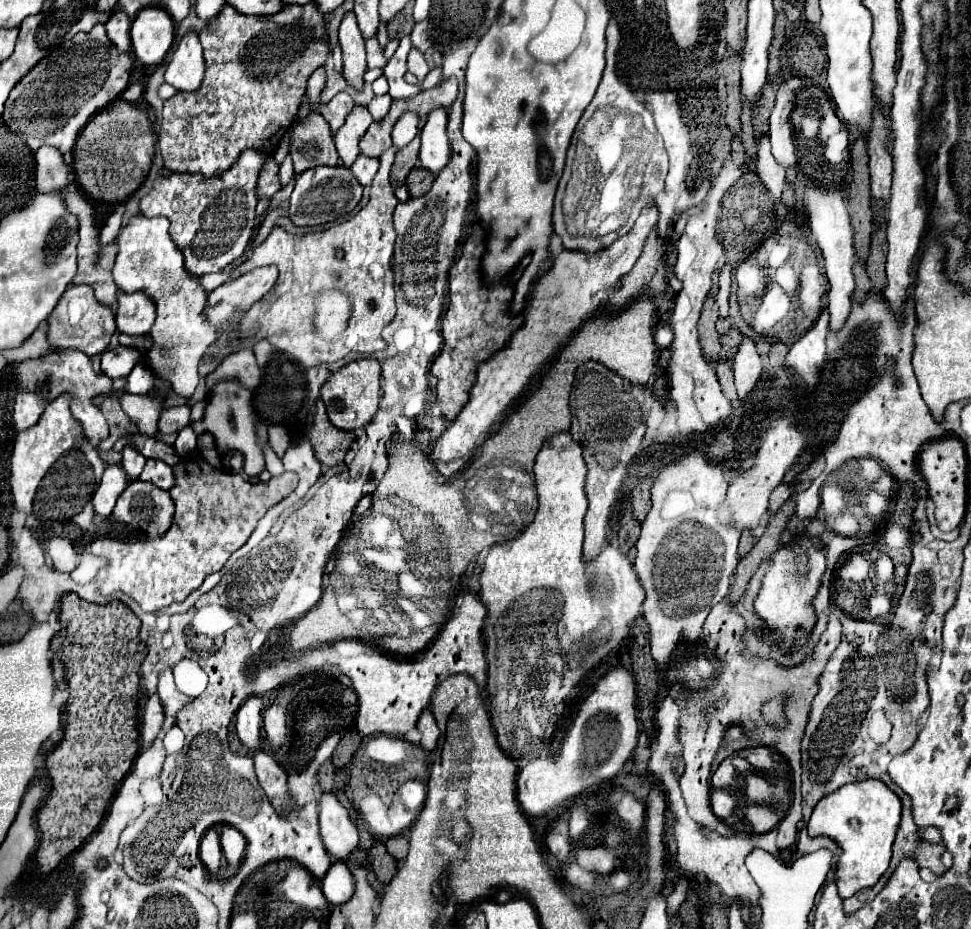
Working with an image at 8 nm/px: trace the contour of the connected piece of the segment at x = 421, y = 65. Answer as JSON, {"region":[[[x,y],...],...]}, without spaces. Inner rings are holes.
{"region":[[[411,49],[411,53],[409,53],[409,61],[407,61],[407,67],[409,67],[409,71],[419,79],[419,85],[421,85],[423,79],[427,77],[427,73],[429,73],[429,65],[427,65],[425,57],[423,57],[417,49]]]}

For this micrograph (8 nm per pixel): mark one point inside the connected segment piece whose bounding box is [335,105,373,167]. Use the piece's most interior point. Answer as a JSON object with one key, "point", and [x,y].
{"point":[347,139]}

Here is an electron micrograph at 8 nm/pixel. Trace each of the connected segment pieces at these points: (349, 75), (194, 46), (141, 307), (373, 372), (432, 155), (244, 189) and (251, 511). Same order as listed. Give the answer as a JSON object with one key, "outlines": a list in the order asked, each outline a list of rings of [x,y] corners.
{"outlines":[[[[347,13],[339,27],[339,43],[343,49],[343,79],[355,87],[363,89],[363,75],[367,71],[365,59],[365,39],[361,37],[355,13]]],[[[187,33],[175,47],[167,63],[165,81],[177,91],[197,91],[205,77],[205,59],[197,33]]],[[[119,293],[117,331],[125,335],[147,335],[155,321],[155,305],[143,293]]],[[[359,359],[329,377],[329,381],[321,387],[321,401],[327,407],[329,421],[337,429],[353,431],[367,425],[379,409],[379,381],[381,381],[381,365],[377,359]]],[[[435,109],[421,131],[419,165],[435,175],[447,165],[451,157],[451,145],[447,141],[445,129],[447,129],[447,111]]],[[[245,149],[237,163],[217,177],[205,179],[189,173],[157,177],[153,189],[141,199],[139,209],[145,217],[165,215],[171,221],[171,237],[179,245],[189,273],[201,277],[223,271],[245,253],[257,227],[257,177],[265,159],[265,151]]],[[[201,455],[181,459],[181,463],[175,465],[173,469],[175,469],[177,485],[169,493],[175,501],[175,519],[173,519],[171,529],[163,537],[145,539],[139,543],[121,543],[111,537],[101,537],[101,539],[95,539],[89,547],[85,547],[85,551],[91,551],[93,555],[101,555],[101,557],[109,559],[109,565],[103,567],[97,575],[97,585],[99,585],[101,593],[111,595],[111,593],[121,591],[121,593],[129,595],[131,599],[135,599],[139,603],[139,607],[147,613],[169,607],[175,601],[179,601],[179,603],[185,601],[185,597],[189,593],[193,593],[197,589],[197,585],[201,585],[209,573],[221,571],[223,565],[227,563],[229,555],[247,543],[253,529],[257,527],[257,521],[273,505],[277,505],[289,493],[293,493],[293,489],[297,487],[295,473],[283,473],[279,477],[271,477],[269,483],[253,485],[253,483],[245,481],[243,477],[231,477],[225,471],[213,469]]]]}

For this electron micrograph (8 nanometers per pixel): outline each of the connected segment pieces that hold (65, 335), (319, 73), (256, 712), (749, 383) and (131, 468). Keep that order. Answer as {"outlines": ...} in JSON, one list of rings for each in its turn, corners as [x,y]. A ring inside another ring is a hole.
{"outlines":[[[[71,285],[47,321],[47,341],[55,349],[73,347],[87,355],[99,355],[107,349],[111,335],[115,333],[115,311],[109,305],[103,305],[95,299],[89,285]]],[[[319,67],[307,83],[307,93],[311,97],[311,107],[317,107],[317,103],[319,103],[319,93],[323,91],[323,79],[325,79],[325,67]]],[[[249,697],[237,711],[237,737],[253,753],[259,749],[261,725],[263,725],[263,701],[261,697]]],[[[745,337],[733,357],[733,373],[735,385],[741,401],[747,401],[751,393],[757,389],[757,381],[763,377],[763,363],[755,349],[755,341]]],[[[127,447],[125,451],[123,451],[123,469],[125,469],[125,475],[127,475],[127,481],[129,483],[133,483],[133,481],[137,481],[139,479],[139,475],[141,475],[141,471],[143,471],[143,467],[145,467],[145,457],[141,455],[141,453],[137,453],[135,449],[131,449],[131,447]]]]}

